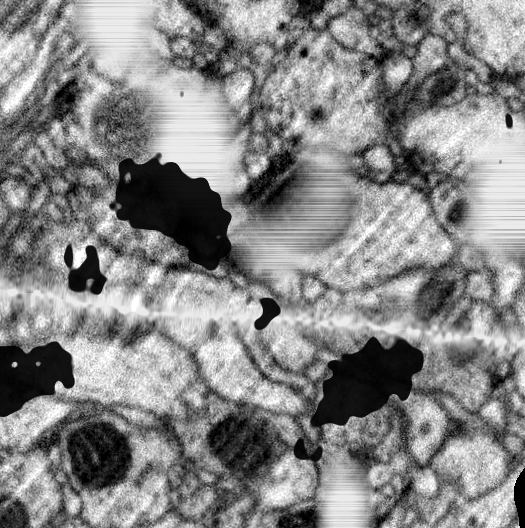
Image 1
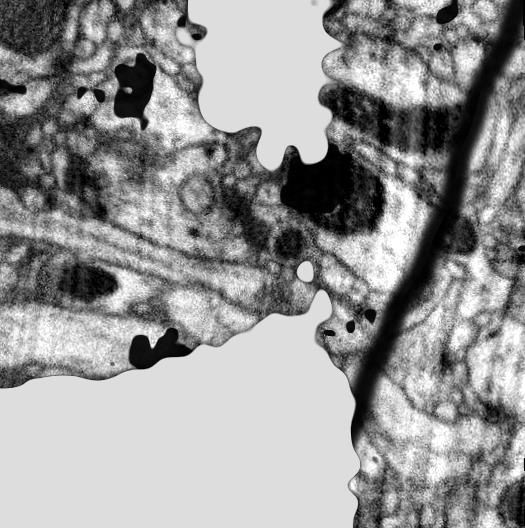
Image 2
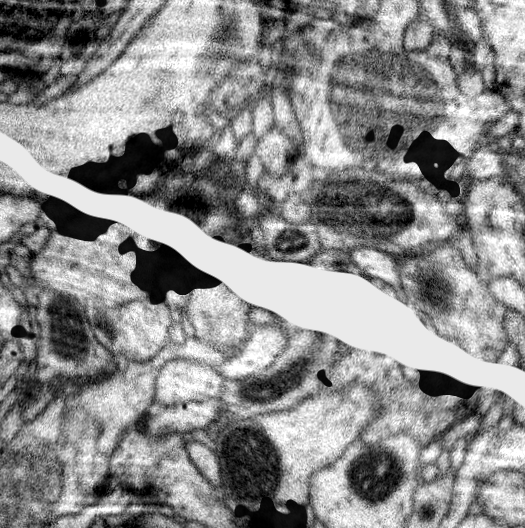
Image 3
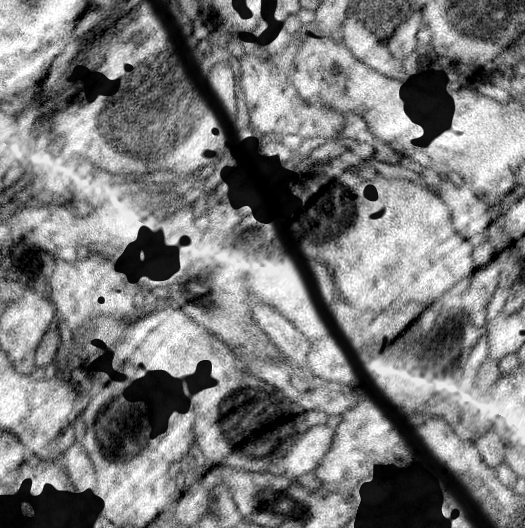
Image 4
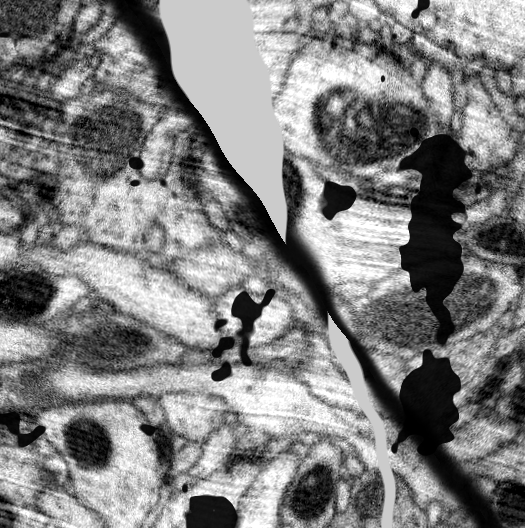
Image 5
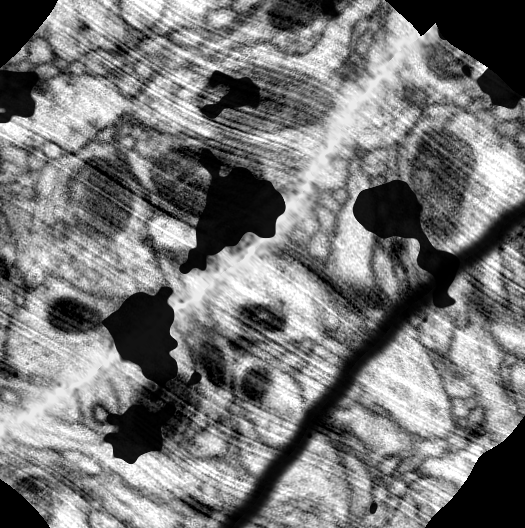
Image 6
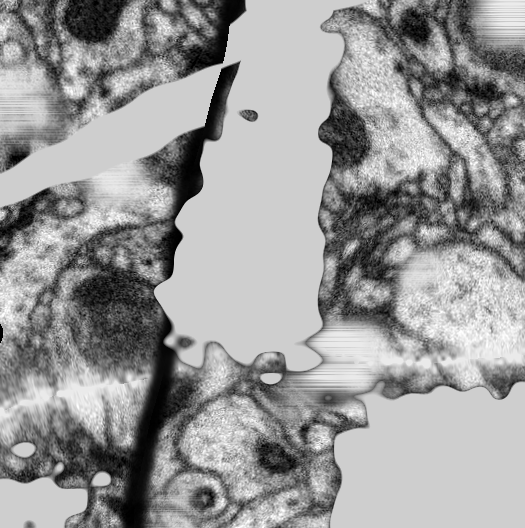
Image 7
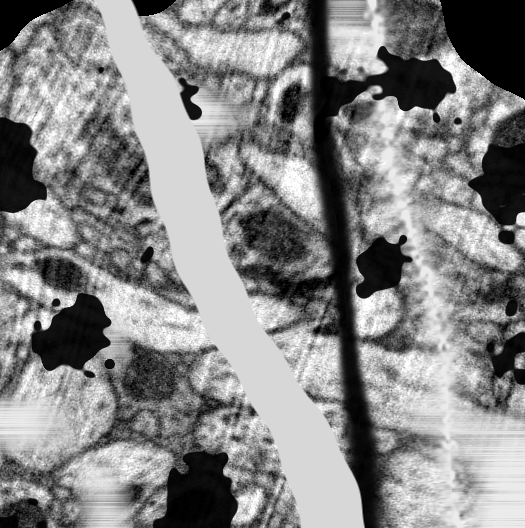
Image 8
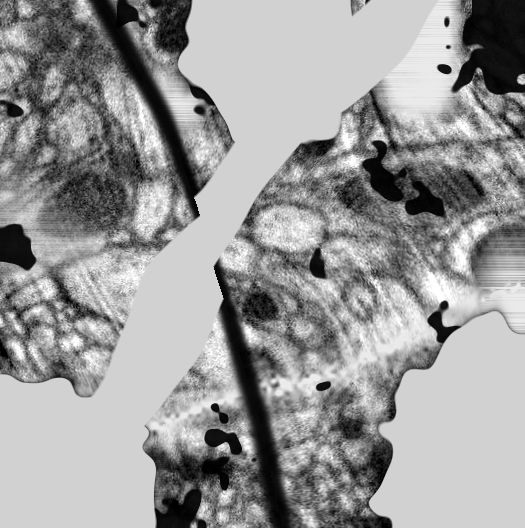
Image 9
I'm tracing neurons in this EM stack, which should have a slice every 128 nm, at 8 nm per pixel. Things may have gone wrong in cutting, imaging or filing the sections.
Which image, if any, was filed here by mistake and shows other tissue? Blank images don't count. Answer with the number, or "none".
8

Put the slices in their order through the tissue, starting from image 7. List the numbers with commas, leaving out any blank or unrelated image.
7, 6, 3, 4, 1, 2, 5, 9

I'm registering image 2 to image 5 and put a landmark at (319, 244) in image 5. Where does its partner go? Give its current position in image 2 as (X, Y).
(378, 236)

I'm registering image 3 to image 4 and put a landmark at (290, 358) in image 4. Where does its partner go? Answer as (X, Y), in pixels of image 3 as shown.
(240, 389)

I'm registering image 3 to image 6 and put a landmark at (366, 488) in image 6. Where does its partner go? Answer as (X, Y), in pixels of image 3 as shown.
(30, 394)

